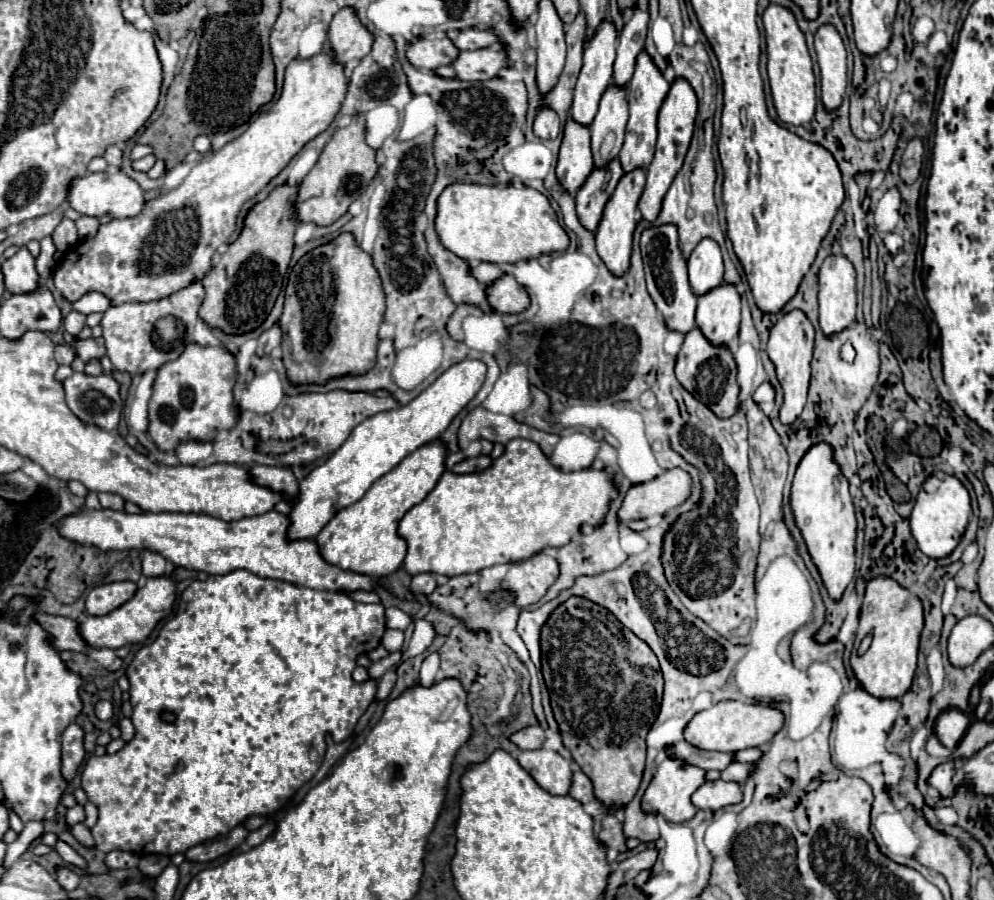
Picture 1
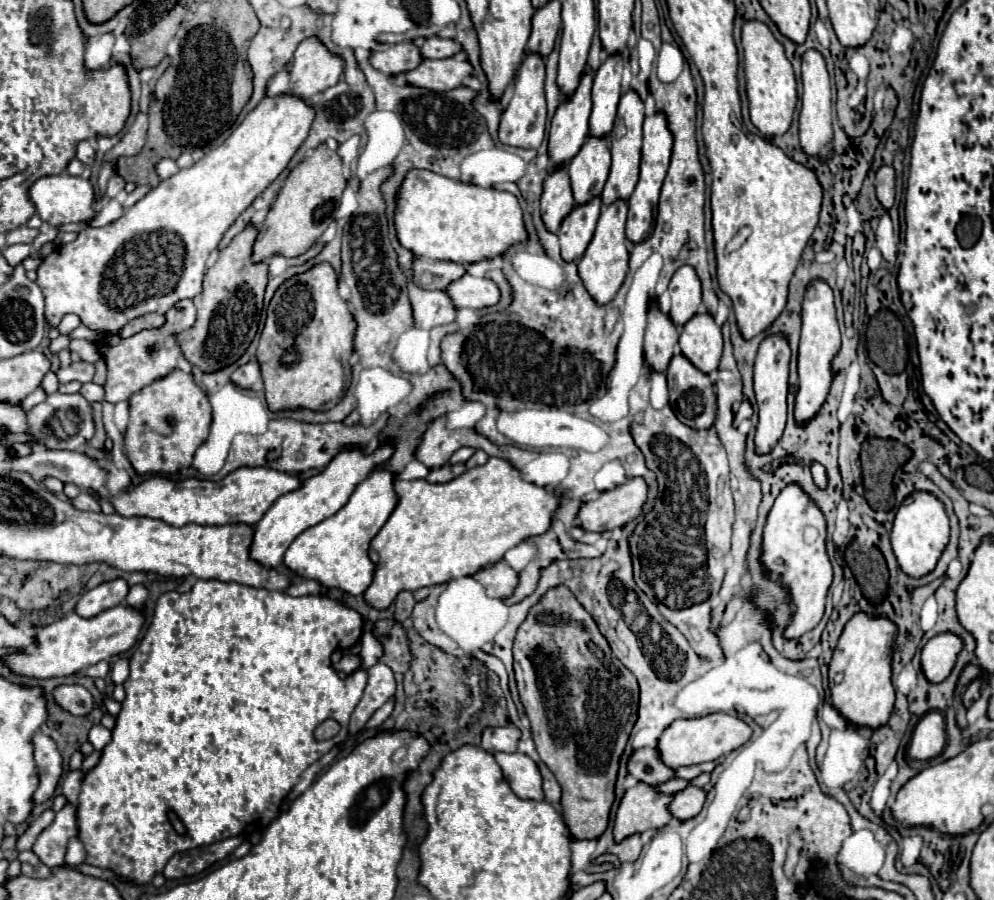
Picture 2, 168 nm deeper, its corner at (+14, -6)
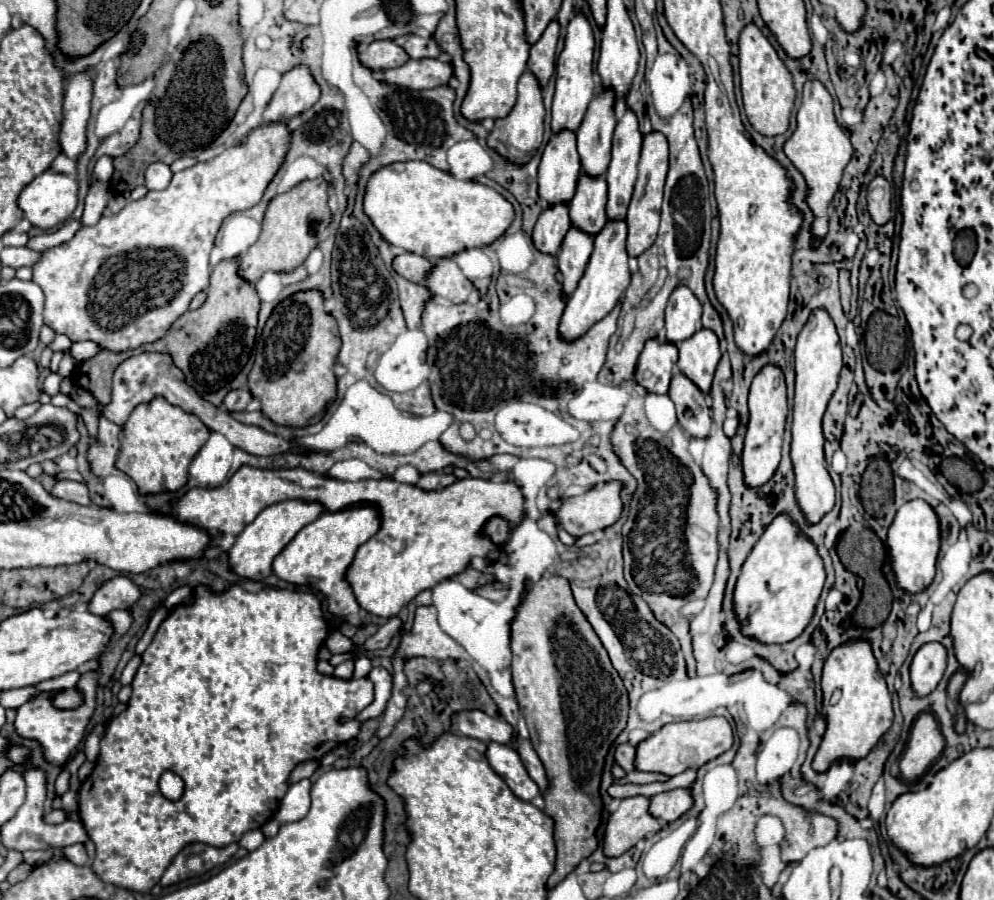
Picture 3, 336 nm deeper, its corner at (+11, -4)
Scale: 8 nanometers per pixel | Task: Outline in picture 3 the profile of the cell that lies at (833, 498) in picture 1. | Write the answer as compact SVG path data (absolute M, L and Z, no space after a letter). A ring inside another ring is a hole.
M777 515L743 563L735 583L733 609L741 633L761 643L787 643L799 637L813 617L823 583L825 569L817 547L801 535L789 515Z

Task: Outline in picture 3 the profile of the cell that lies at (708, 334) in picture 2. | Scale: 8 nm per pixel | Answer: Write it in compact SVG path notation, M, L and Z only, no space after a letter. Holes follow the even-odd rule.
M709 329L697 331L693 337L677 345L679 349L679 369L685 377L689 377L705 395L711 389L715 367L721 359L719 339Z

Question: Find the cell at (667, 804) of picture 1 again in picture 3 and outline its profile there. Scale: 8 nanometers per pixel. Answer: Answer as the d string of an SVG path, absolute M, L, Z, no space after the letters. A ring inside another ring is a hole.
M641 795L621 799L619 807L609 815L605 825L605 857L619 857L635 847L639 839L663 829L661 821L647 813L647 801L649 799Z

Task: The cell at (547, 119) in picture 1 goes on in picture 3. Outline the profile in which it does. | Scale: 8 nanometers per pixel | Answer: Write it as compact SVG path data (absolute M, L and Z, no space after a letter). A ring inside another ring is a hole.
M525 71L525 73L521 75L517 91L519 91L519 95L517 95L515 107L511 109L511 113L509 113L507 117L495 121L495 127L493 127L493 131L491 131L489 137L487 137L487 145L489 145L489 149L497 151L501 157L505 157L505 159L509 159L509 161L513 161L513 163L517 163L517 165L523 165L523 163L527 163L527 161L523 161L523 159L525 159L525 157L531 157L531 155L539 149L539 145L541 145L541 141L543 141L545 107L543 107L541 87L539 87L539 83L537 83L537 79L535 79L535 75L533 75L531 71ZM515 151L519 151L519 155L517 155ZM513 157L519 157L521 161L515 161Z

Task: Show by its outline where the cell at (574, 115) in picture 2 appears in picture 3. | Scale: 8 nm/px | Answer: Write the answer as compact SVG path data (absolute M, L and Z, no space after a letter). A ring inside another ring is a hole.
M561 131L547 143L539 165L539 197L547 205L569 203L579 181L579 153L573 131Z

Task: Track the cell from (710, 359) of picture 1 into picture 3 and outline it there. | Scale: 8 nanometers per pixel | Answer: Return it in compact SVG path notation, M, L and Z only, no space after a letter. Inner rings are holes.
M681 373L671 379L669 397L675 403L677 419L691 437L707 437L711 429L711 409L705 395Z

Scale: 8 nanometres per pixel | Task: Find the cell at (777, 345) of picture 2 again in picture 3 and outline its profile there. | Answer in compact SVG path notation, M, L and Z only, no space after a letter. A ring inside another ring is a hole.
M767 365L755 375L751 383L751 393L749 393L749 423L747 423L745 447L741 455L745 487L761 487L769 483L771 477L775 475L781 461L781 445L783 445L787 413L789 413L789 407L787 407L787 395L785 395L785 377L779 367Z

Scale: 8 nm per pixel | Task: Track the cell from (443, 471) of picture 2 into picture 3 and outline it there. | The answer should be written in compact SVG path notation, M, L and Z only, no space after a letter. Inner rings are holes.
M427 473L427 477L419 477L417 487L423 491L439 491L449 487L455 481L453 475L441 475L441 473Z

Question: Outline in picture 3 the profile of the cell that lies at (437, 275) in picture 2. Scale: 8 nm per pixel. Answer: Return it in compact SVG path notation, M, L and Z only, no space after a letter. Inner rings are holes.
M401 253L393 259L391 267L405 279L413 281L413 283L421 283L423 281L423 273L427 273L427 259L415 253Z

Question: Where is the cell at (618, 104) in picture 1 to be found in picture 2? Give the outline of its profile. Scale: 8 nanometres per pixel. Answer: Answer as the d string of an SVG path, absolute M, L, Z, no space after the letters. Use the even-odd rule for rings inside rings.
M588 135L582 149L578 151L576 157L570 159L568 163L568 175L570 175L570 183L572 183L572 191L574 191L574 199L576 203L586 203L588 199L592 199L592 195L600 195L602 187L604 187L604 179L608 177L608 167L610 167L610 147L608 147L608 139L606 137L594 137Z

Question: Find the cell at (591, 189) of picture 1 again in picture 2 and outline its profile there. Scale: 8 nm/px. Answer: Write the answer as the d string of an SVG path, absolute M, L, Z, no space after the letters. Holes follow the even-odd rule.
M596 195L588 203L576 205L564 217L564 221L558 229L558 239L560 239L564 261L576 261L586 251L586 247L594 235L594 227L596 227L598 215L600 215L600 205L602 205L602 199L600 199L600 195Z

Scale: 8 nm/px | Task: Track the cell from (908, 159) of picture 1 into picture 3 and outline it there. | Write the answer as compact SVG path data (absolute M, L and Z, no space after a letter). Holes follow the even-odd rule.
M875 177L867 189L867 211L877 225L891 219L891 185L883 177Z

